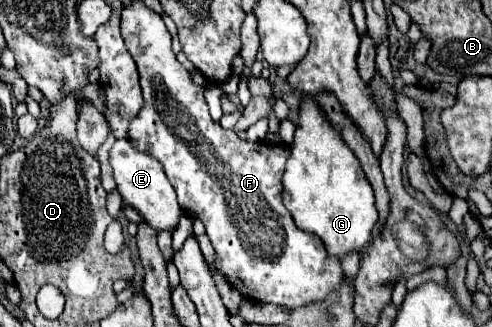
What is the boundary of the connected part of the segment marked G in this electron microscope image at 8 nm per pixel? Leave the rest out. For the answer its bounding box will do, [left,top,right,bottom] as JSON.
[283,95,377,259]

